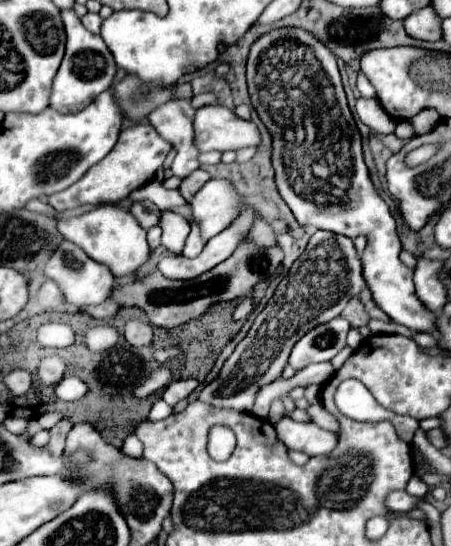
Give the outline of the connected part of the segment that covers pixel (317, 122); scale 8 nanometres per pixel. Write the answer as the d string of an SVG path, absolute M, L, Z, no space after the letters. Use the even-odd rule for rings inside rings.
M281 28L261 36L249 52L247 60L247 84L251 104L257 110L261 122L273 140L273 168L275 182L281 198L291 208L295 220L301 226L315 226L319 230L329 230L349 238L365 236L367 252L361 256L363 278L373 294L375 304L397 324L403 324L417 332L431 332L431 322L435 322L435 312L425 310L413 290L413 268L399 260L401 242L397 236L395 220L385 204L385 200L375 190L369 170L361 154L361 134L355 126L351 110L345 100L345 90L341 84L341 74L337 60L321 42L315 42L311 34L299 28Z

